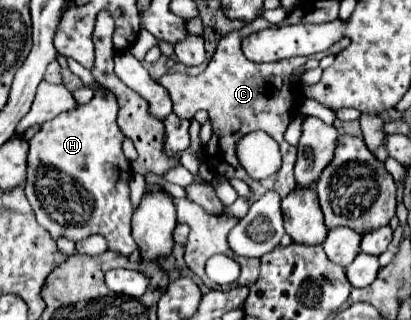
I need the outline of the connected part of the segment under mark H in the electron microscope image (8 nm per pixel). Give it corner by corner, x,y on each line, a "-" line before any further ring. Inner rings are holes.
95,89
93,99
87,105
77,105
71,111
57,115
55,119
41,125
41,131
29,141
27,159
27,179
25,195
35,211
37,223
51,233
53,239
65,237
73,243
83,241
91,235
103,235
107,239
107,249
123,257
129,257
137,245
131,235
131,215
133,205
129,199
129,179
133,175
131,163
121,151
123,133
119,131
117,119
117,99
107,89

